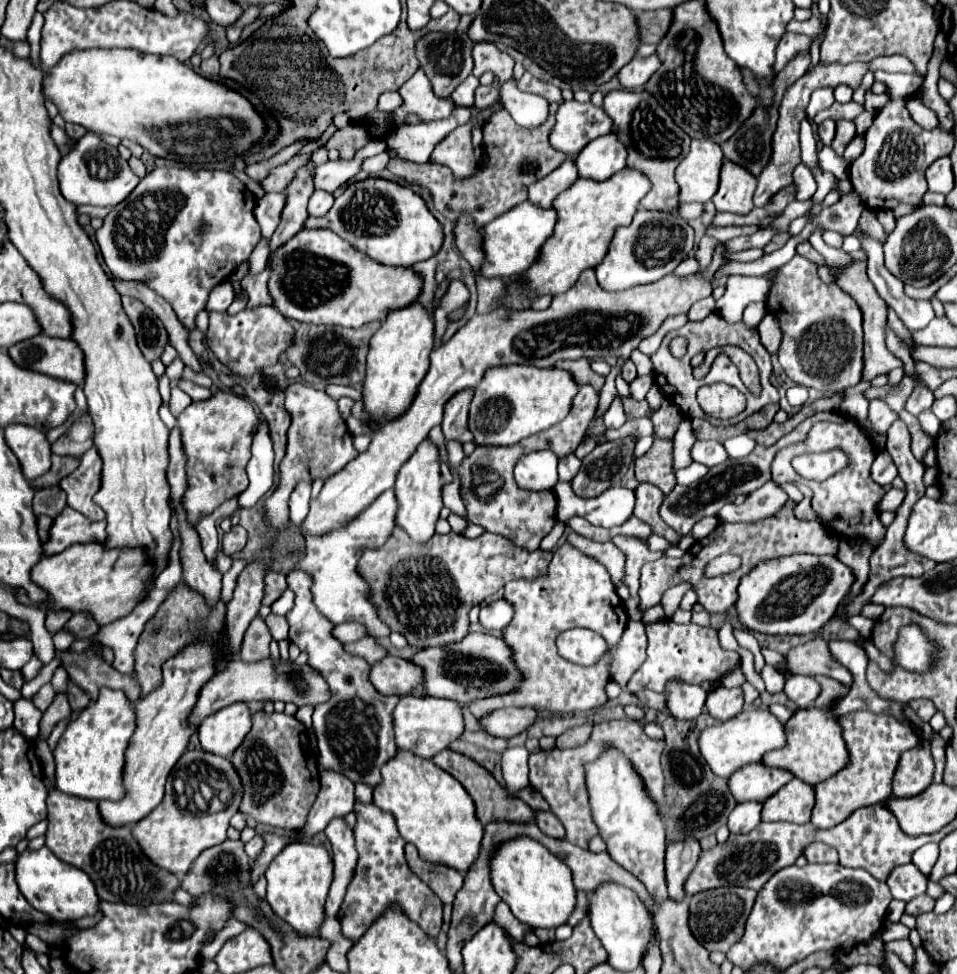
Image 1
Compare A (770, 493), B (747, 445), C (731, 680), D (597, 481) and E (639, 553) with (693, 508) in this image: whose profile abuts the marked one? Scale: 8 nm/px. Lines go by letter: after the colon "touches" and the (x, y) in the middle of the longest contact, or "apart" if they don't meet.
A: touches (757, 488)
B: touches (742, 457)
C: apart
D: apart
E: apart

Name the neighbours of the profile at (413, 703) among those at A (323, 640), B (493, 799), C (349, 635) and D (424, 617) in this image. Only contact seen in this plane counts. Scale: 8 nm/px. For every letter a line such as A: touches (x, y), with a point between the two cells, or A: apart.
A: touches (392, 724)
B: touches (440, 751)
C: apart
D: apart

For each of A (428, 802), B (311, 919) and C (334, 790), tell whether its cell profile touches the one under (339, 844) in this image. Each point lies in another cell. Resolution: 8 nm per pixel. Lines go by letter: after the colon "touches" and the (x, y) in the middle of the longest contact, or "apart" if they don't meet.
A: apart
B: touches (331, 883)
C: touches (329, 822)

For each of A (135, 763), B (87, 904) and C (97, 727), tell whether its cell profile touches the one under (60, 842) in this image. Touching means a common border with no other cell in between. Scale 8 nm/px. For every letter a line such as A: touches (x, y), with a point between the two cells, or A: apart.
A: touches (106, 823)
B: touches (75, 867)
C: touches (74, 795)

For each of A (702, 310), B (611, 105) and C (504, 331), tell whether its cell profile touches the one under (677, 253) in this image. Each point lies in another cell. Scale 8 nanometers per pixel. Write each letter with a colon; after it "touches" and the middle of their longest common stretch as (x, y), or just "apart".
A: apart
B: touches (654, 210)
C: touches (630, 287)

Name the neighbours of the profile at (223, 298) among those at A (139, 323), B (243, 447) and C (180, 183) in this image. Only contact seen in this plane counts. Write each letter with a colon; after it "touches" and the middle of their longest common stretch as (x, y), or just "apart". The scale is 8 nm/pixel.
A: apart
B: apart
C: touches (211, 291)

